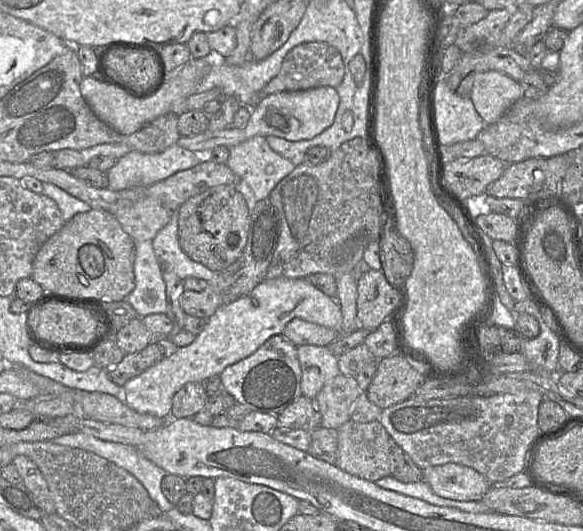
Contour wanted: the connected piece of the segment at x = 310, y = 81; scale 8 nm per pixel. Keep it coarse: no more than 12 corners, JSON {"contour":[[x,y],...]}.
{"contour":[[324,42],[302,43],[266,86],[249,86],[268,95],[337,88],[345,65]]}

